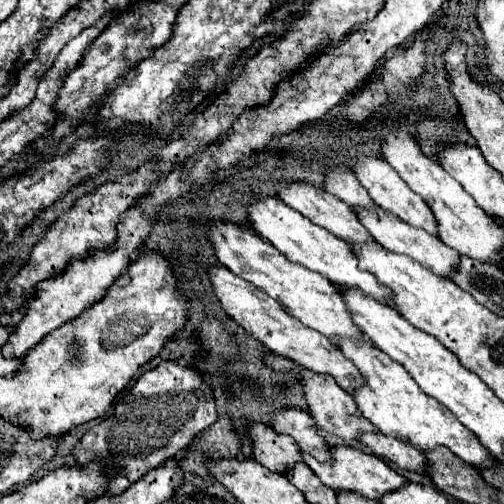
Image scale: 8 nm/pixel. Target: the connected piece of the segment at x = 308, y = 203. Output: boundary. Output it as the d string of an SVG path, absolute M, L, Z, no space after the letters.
M290 183L290 185L278 185L278 195L280 199L294 207L296 211L300 211L304 217L308 217L312 223L328 229L330 233L334 233L336 237L340 237L342 241L348 241L350 245L352 243L376 243L376 239L368 233L368 229L360 223L358 215L346 205L342 203L340 199L336 199L334 195L330 195L328 191L324 189L316 189L312 185L306 185L306 183Z

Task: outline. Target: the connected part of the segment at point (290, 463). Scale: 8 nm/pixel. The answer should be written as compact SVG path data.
M262 423L252 425L250 435L254 439L254 459L270 471L286 473L302 461L302 449L292 437L280 435Z

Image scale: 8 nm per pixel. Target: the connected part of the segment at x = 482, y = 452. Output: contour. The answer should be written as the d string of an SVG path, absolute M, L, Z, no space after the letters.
M332 341L364 375L366 383L354 391L354 399L358 403L360 413L372 421L380 433L404 439L404 443L410 443L412 447L420 451L432 451L436 447L448 447L454 455L458 455L462 461L474 467L492 467L494 457L490 451L482 447L478 437L468 431L454 415L438 403L436 399L428 397L418 383L410 377L410 373L396 361L388 359L380 349L368 345L368 343L358 343L358 341Z

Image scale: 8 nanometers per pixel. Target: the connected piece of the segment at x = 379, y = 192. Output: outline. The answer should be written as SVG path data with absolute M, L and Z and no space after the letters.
M362 157L356 167L354 173L358 177L358 181L364 185L364 189L368 191L368 195L374 199L374 203L378 207L382 207L384 211L394 213L396 217L400 217L402 221L406 221L412 227L420 227L424 231L428 231L430 235L438 235L438 223L432 217L434 213L430 211L430 207L422 201L422 197L418 193L414 193L404 181L402 177L384 161L384 159L372 159L372 157Z

